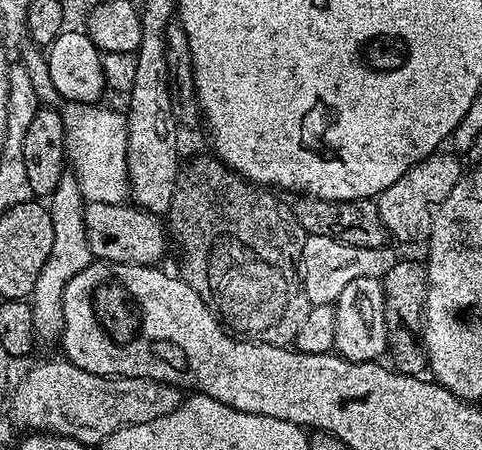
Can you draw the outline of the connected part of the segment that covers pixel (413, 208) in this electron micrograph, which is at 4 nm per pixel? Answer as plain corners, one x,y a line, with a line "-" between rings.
435,153
421,159
400,181
388,185
376,199
376,210
382,227
391,240
399,239
402,243
414,243
417,239
425,240
430,233
430,226
438,206
452,193
452,189
464,174
464,168
458,164
459,156
454,153
442,155

